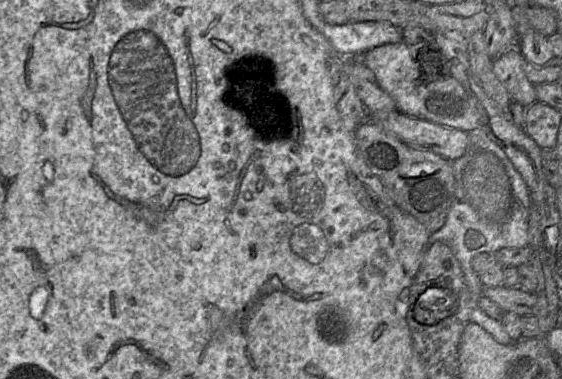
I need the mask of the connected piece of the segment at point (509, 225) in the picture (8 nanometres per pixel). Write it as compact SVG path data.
M480 126L468 132L468 137L469 137L469 141L468 141L468 146L466 148L465 153L460 158L452 161L453 174L455 178L455 194L454 194L453 203L448 212L444 225L439 230L429 235L428 247L429 245L435 242L443 242L451 248L455 257L459 261L463 272L467 275L467 280L468 280L470 290L472 293L472 299L470 298L470 308L475 308L476 306L478 306L478 299L482 296L483 284L479 278L479 274L477 274L472 267L472 259L475 255L479 253L495 253L502 248L521 248L521 247L528 246L530 195L523 178L515 169L515 167L513 166L512 162L509 160L505 152L495 142L493 142L487 135L486 127Z

